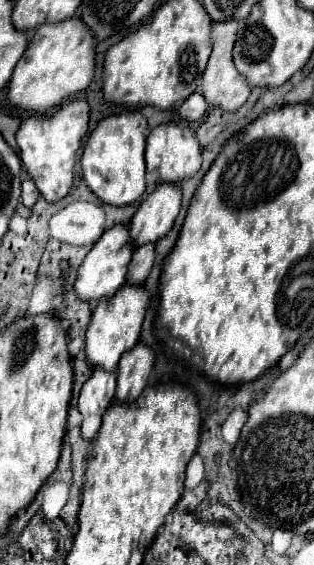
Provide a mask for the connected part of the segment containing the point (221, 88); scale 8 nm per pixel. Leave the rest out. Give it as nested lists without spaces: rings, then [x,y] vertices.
[[[237,21],[213,23],[211,35],[213,35],[213,53],[211,53],[207,69],[203,73],[201,93],[205,95],[209,105],[225,109],[225,111],[235,111],[235,109],[239,109],[247,101],[247,97],[251,93],[251,87],[249,87],[247,79],[243,75],[239,75],[239,71],[235,69],[233,59],[231,59],[231,49],[235,45],[235,35],[237,35]]]

